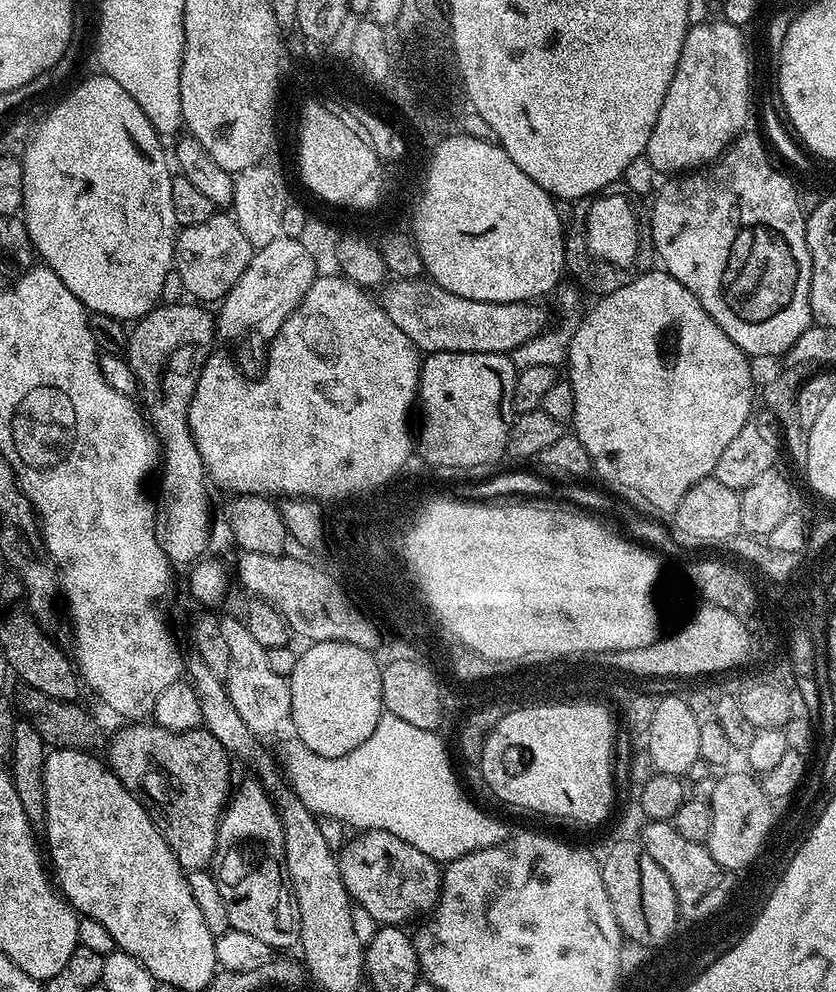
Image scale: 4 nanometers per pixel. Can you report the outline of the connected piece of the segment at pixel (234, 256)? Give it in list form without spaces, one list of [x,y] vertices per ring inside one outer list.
[[[217,214],[198,222],[198,226],[180,228],[176,234],[174,269],[182,278],[182,285],[193,301],[223,301],[224,296],[242,278],[242,270],[250,266],[254,249],[232,214]]]

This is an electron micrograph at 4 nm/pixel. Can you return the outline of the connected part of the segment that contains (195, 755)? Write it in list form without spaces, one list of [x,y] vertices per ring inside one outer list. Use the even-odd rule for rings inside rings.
[[[132,722],[106,744],[106,763],[117,778],[129,788],[140,805],[150,814],[154,826],[166,838],[180,867],[207,869],[216,853],[216,828],[233,791],[232,764],[229,749],[208,733],[207,728],[190,729],[188,732],[171,732],[155,722]]]

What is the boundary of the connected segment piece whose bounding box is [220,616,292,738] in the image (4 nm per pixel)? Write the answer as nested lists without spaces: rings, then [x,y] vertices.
[[[223,617],[220,621],[222,636],[229,647],[230,661],[224,677],[227,692],[242,722],[255,736],[267,738],[291,719],[290,688],[287,677],[278,675],[270,667],[268,651],[255,641],[243,619]]]

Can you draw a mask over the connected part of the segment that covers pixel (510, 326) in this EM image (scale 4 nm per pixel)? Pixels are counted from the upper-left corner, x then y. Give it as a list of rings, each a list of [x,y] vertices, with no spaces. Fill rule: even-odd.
[[[427,278],[415,280],[393,279],[383,285],[384,293],[378,303],[384,312],[410,338],[421,353],[430,352],[477,352],[510,354],[518,346],[530,342],[538,333],[545,331],[548,316],[536,302],[478,302],[474,298],[462,298],[442,290],[442,286]]]

